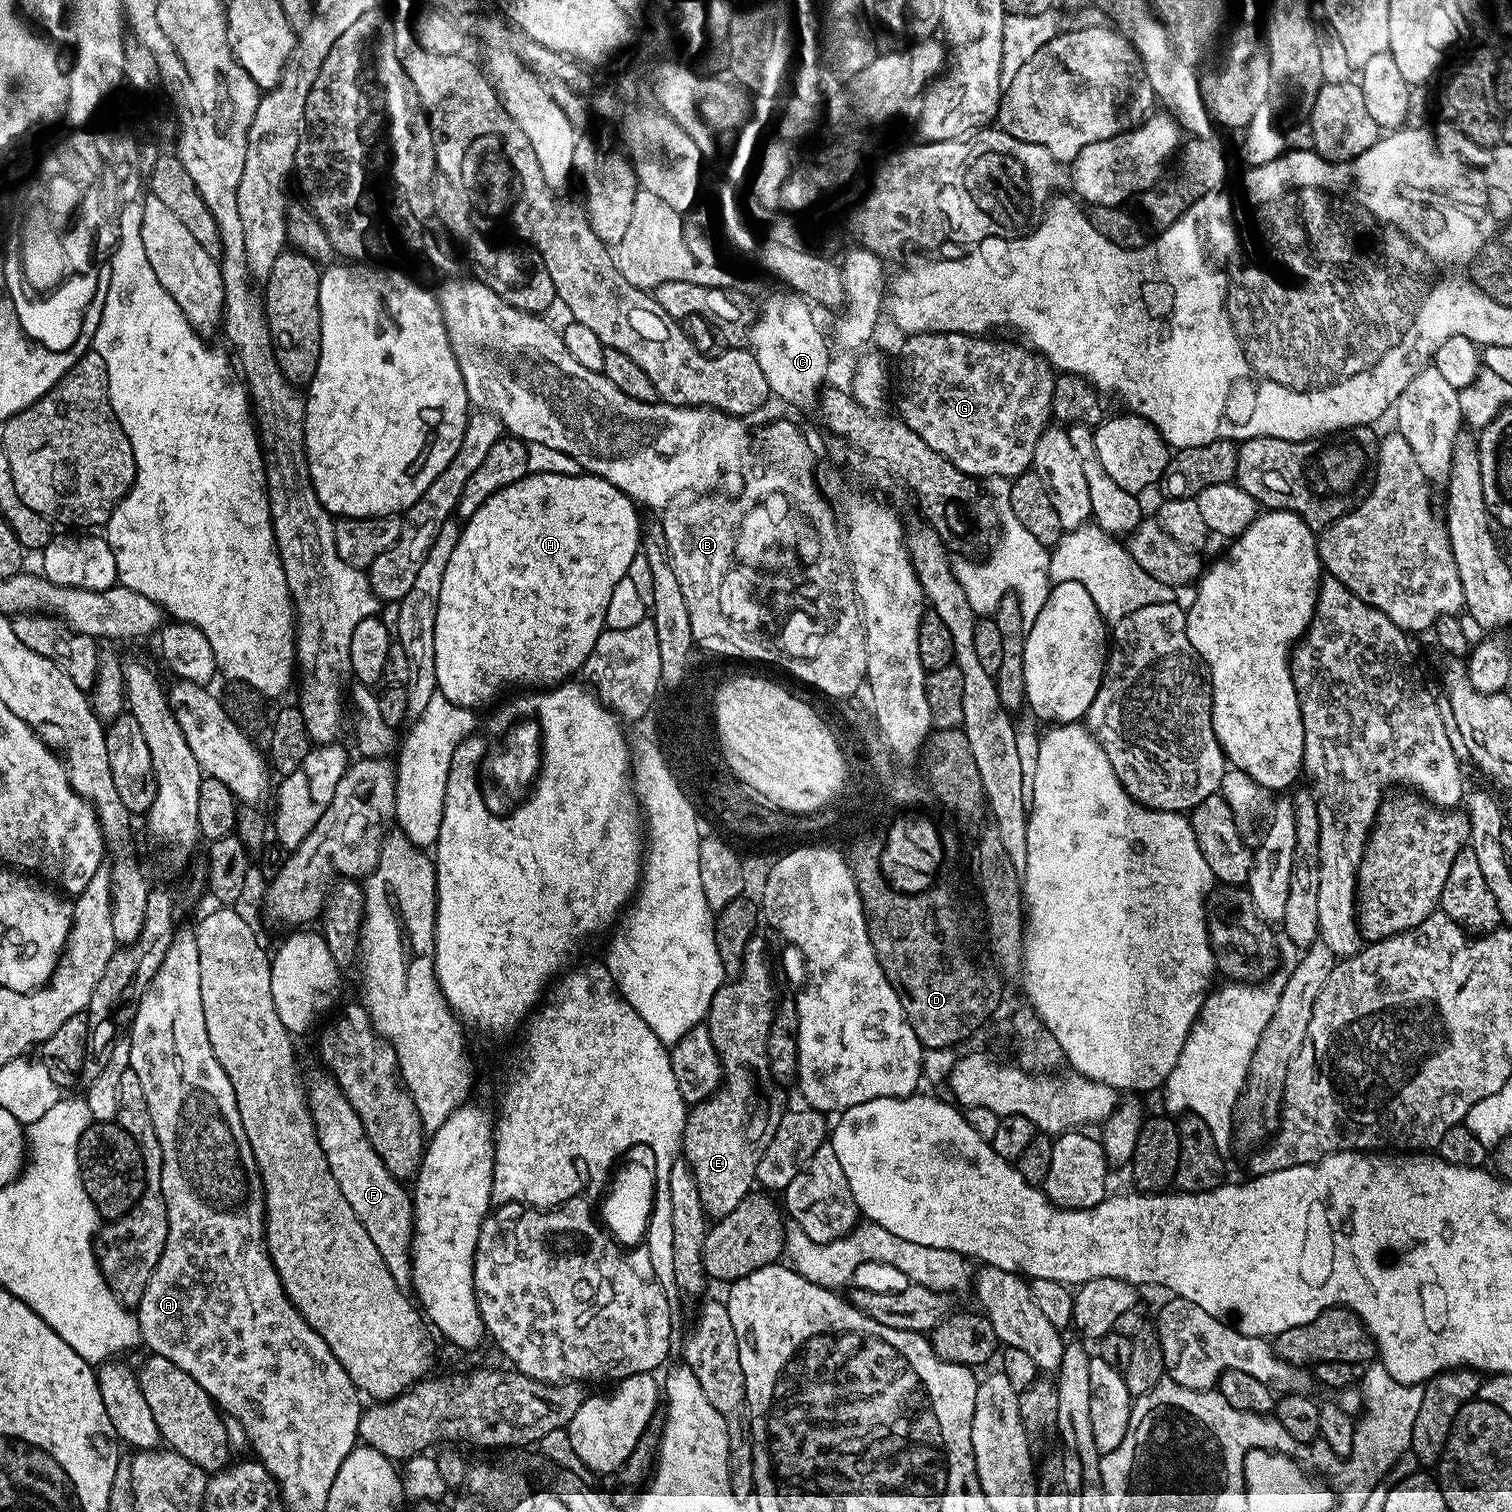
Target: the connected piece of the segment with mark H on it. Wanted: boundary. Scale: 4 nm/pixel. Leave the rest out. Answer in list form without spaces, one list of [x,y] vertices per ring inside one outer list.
[[[531,473],[518,482],[490,494],[482,506],[471,516],[460,529],[458,546],[446,562],[446,574],[442,574],[442,590],[438,594],[438,610],[434,618],[434,674],[439,695],[445,700],[454,702],[460,708],[477,710],[488,704],[503,688],[512,688],[517,684],[520,690],[548,690],[557,684],[563,684],[583,669],[594,642],[606,630],[606,605],[610,594],[618,582],[628,575],[630,562],[640,552],[640,529],[642,516],[639,516],[637,505],[622,490],[618,490],[601,476],[591,474]]]

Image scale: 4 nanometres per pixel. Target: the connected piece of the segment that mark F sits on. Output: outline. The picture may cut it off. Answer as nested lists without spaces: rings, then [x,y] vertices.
[[[331,1078],[316,1080],[307,1085],[306,1099],[314,1122],[318,1146],[326,1154],[326,1166],[342,1190],[342,1198],[350,1202],[350,1210],[362,1222],[370,1242],[378,1246],[382,1262],[390,1270],[396,1283],[404,1286],[412,1279],[412,1198],[409,1189],[401,1181],[395,1180],[370,1142],[354,1106],[350,1106],[344,1092]]]

